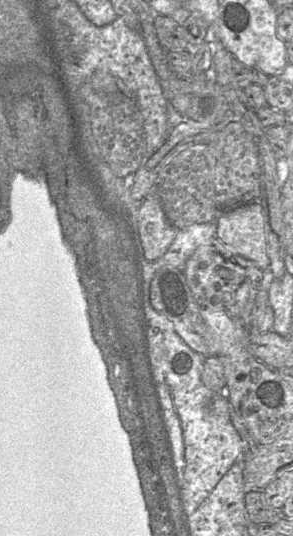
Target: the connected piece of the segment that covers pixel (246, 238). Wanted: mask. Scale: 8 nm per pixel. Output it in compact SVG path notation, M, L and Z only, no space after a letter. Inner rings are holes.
M260 202L240 204L217 217L217 237L237 254L269 270L266 212Z

